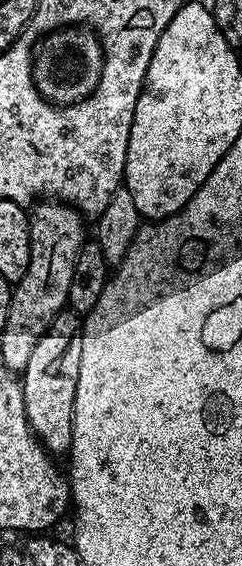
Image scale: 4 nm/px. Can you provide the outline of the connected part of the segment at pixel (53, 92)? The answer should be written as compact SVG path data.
M71 26L59 28L49 36L41 37L37 45L34 58L34 85L36 90L50 104L79 104L88 98L98 85L98 75L102 73L102 45L98 43L97 36L85 26Z

